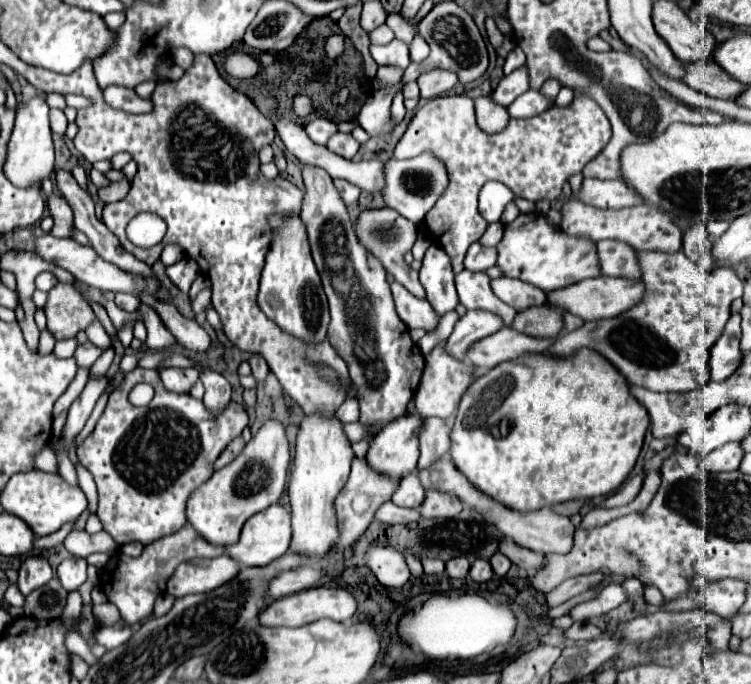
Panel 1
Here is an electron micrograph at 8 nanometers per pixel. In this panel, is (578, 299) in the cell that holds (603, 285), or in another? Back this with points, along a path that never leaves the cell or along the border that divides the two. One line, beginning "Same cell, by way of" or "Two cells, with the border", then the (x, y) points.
Same cell, by way of (589, 285)

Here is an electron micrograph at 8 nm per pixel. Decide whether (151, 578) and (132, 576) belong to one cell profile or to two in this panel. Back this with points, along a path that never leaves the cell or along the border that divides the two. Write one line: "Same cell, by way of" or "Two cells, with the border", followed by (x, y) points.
Same cell, by way of (142, 574)

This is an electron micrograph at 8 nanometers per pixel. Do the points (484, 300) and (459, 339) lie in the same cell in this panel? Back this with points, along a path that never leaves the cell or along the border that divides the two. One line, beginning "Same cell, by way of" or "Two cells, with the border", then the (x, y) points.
Two cells, with the border (467, 310), (488, 310), (488, 312), (495, 312), (504, 319), (505, 327)

